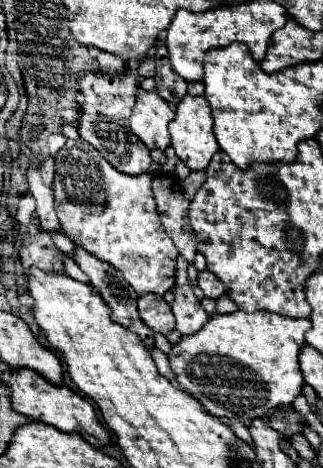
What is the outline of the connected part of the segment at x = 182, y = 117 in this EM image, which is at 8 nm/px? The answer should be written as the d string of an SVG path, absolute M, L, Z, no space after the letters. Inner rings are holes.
M185 94L177 102L177 112L175 118L169 122L169 132L171 132L171 146L175 148L177 156L185 160L185 164L191 170L205 170L211 156L219 150L219 144L213 134L213 118L211 118L211 108L205 96L189 96Z

